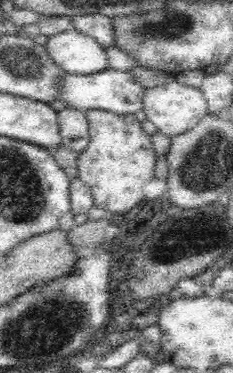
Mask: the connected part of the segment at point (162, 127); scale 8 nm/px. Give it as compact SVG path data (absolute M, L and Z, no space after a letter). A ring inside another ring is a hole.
M176 80L145 90L141 110L146 114L146 120L156 127L157 133L168 137L194 129L209 114L207 101L201 90L180 84Z

